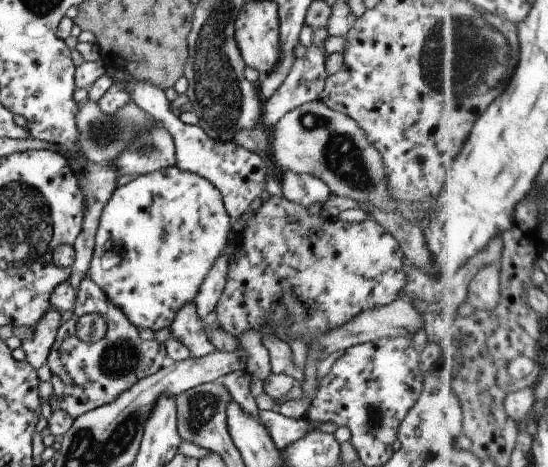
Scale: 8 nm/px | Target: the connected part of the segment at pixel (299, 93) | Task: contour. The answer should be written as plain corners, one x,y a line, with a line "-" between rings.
323,27
319,29
312,29
311,45
306,47
305,55
303,57
295,58
293,61
293,67
289,69
289,73
285,75
283,83
277,87
277,91
271,94
269,99
262,102
262,113
259,117
259,126
265,131
270,131
272,127
277,123
278,119
281,119
285,113
299,107
304,103
317,100
321,89
325,83
325,78
328,76
325,73
325,58
326,55
323,53
323,41
328,36
327,30

